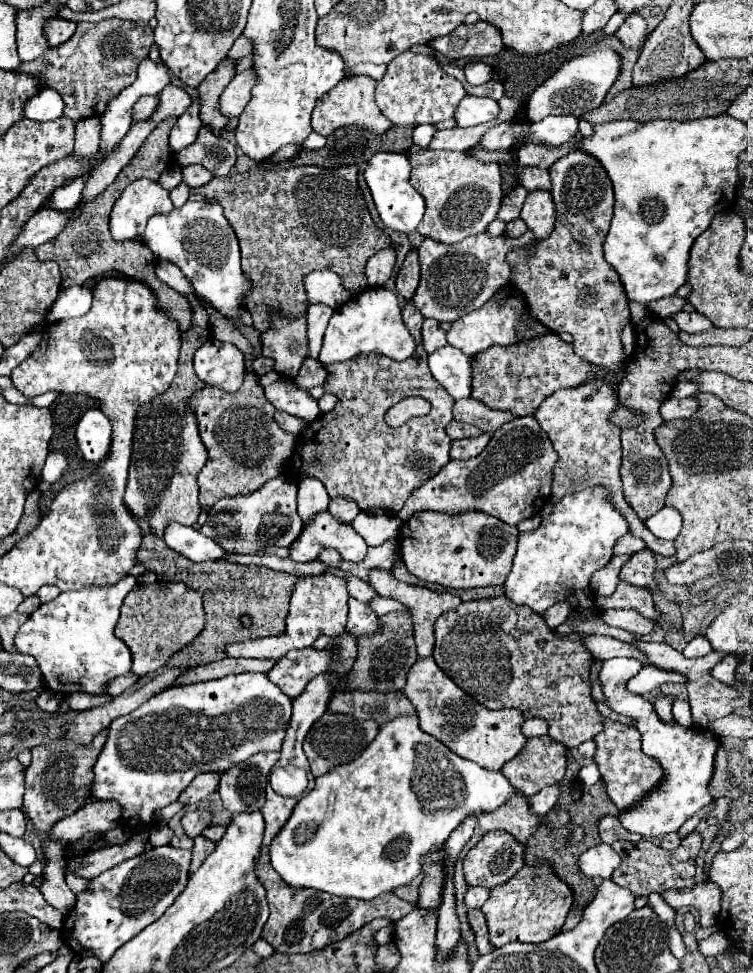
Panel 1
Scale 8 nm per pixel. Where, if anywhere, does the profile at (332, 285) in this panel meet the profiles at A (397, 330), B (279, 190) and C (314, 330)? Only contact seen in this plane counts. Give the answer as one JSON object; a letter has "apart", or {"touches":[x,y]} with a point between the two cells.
{"A":{"touches":[344,302]},"B":{"touches":[324,269]},"C":{"touches":[323,303]}}

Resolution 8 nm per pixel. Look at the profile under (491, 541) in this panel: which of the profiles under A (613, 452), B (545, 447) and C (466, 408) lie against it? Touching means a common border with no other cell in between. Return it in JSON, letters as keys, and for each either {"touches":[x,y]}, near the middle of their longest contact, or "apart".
{"A":"apart","B":{"touches":[461,514]},"C":"apart"}

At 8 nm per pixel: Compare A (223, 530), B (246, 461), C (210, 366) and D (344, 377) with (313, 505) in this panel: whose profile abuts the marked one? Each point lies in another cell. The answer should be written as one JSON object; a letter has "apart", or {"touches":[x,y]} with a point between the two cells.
{"A":{"touches":[297,506]},"B":"apart","C":"apart","D":{"touches":[316,479]}}

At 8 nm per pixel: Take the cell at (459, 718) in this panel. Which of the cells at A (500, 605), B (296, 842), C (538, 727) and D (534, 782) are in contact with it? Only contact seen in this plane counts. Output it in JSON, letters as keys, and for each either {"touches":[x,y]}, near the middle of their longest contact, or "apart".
{"A":{"touches":[471,695]},"B":{"touches":[451,749]},"C":{"touches":[522,730]},"D":{"touches":[514,756]}}

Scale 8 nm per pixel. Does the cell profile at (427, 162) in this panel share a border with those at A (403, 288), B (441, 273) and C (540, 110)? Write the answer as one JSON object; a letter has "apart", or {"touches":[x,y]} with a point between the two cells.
{"A":"apart","B":{"touches":[453,242]},"C":"apart"}

